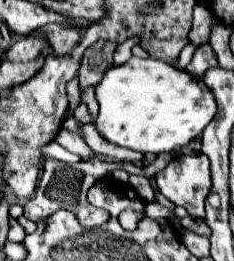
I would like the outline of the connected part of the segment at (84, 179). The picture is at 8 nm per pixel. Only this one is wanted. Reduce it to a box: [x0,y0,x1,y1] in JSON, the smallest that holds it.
[24,153,173,226]

